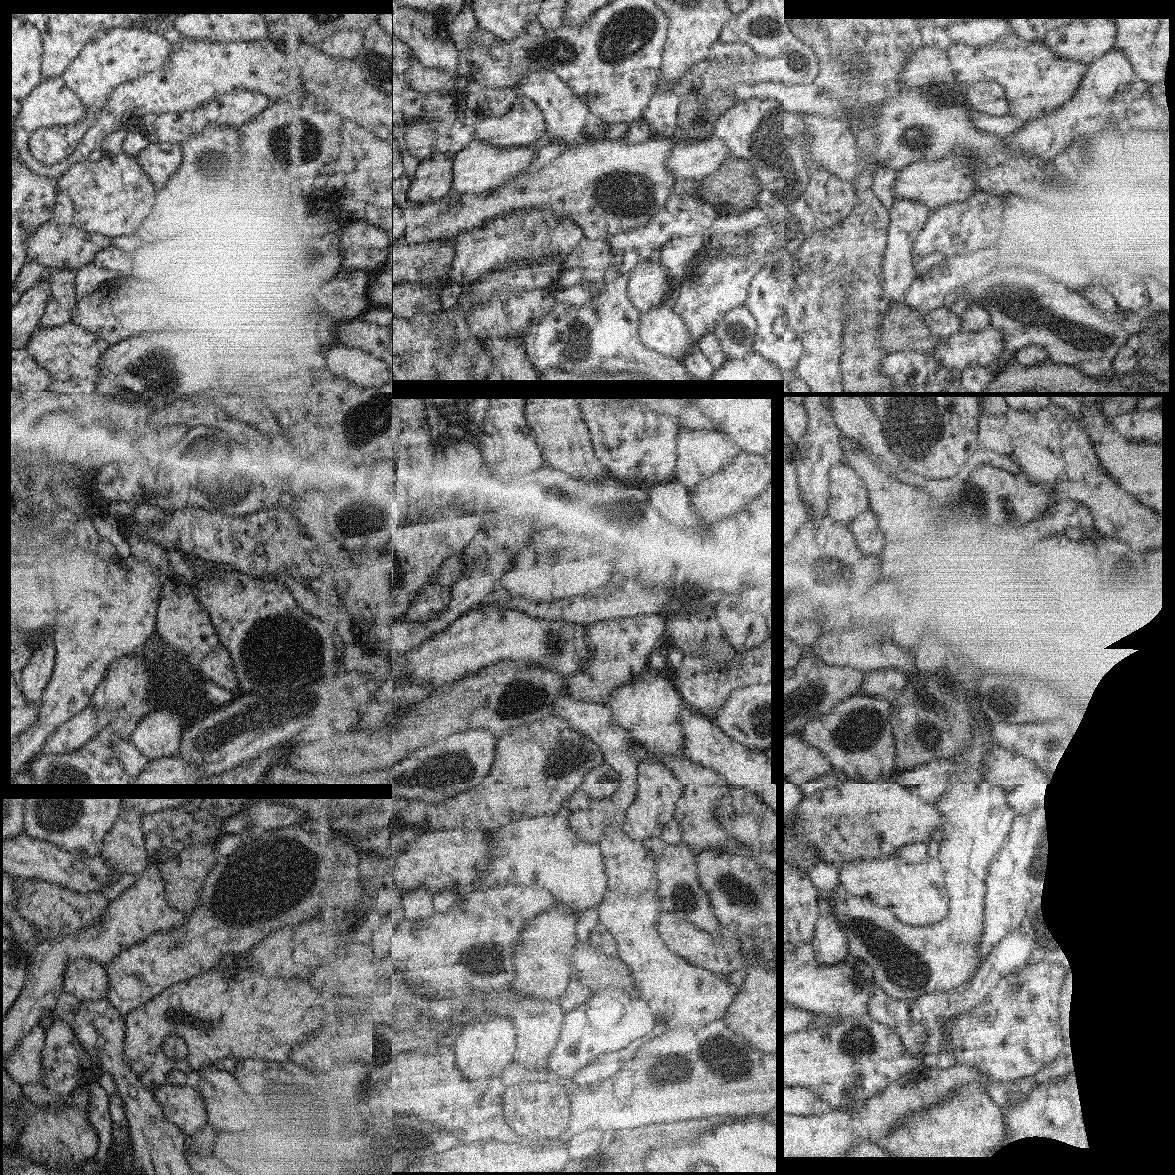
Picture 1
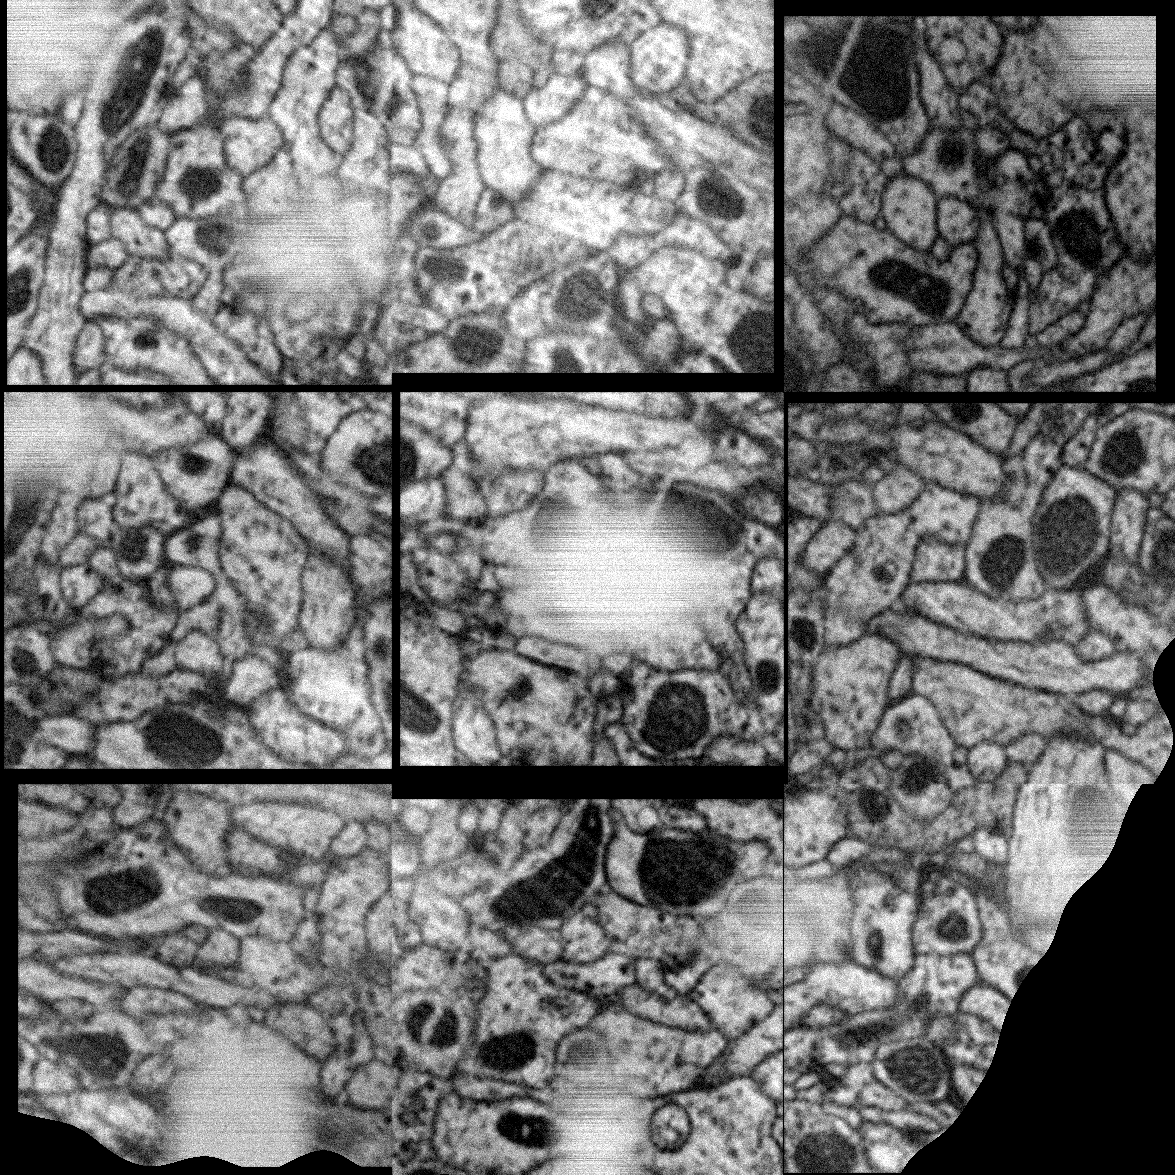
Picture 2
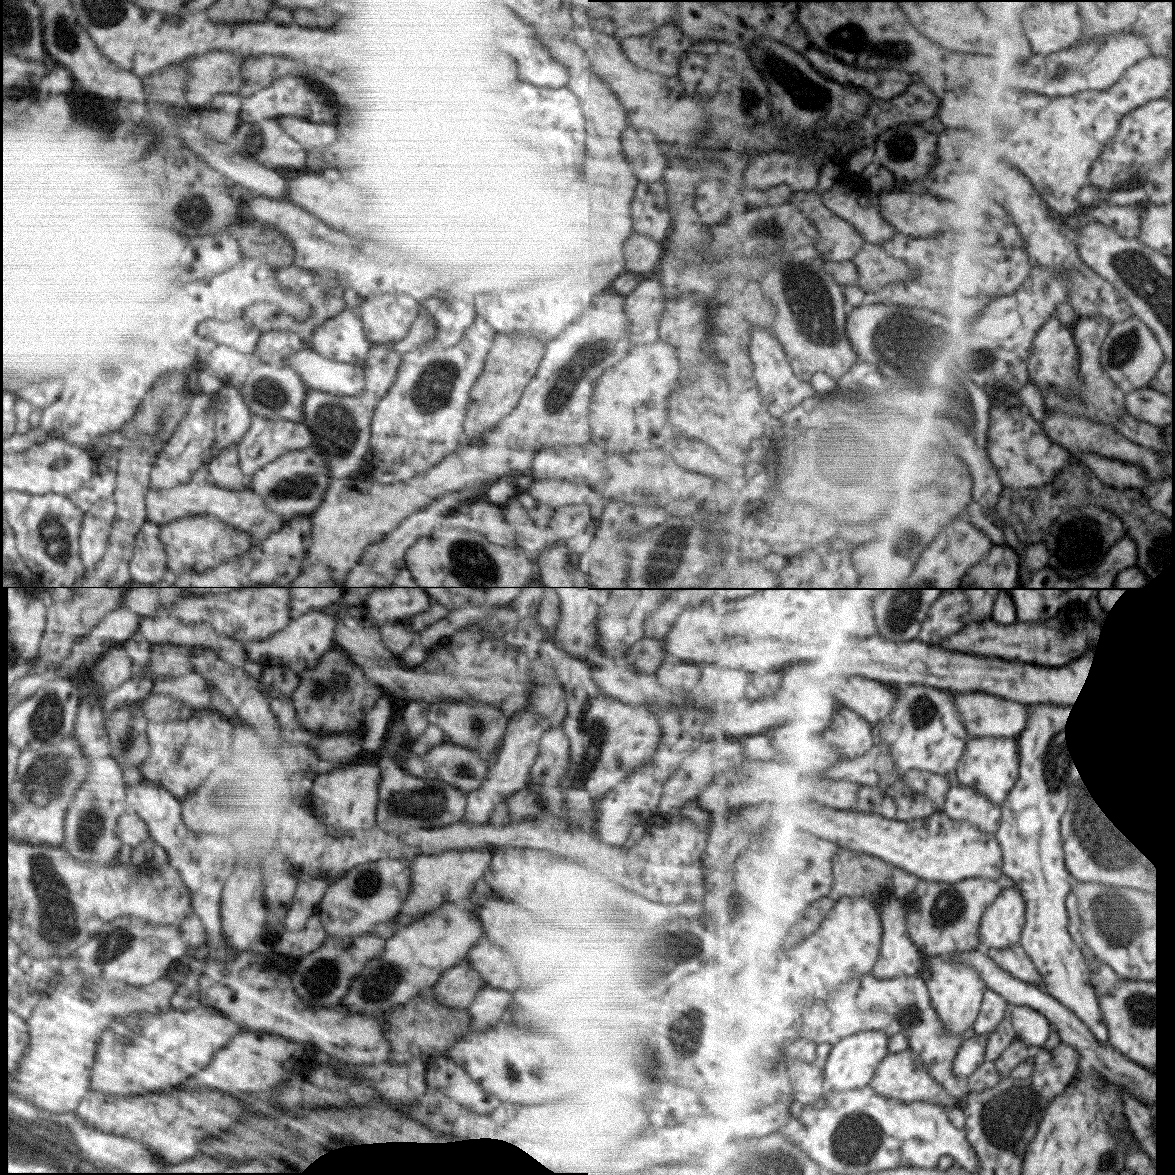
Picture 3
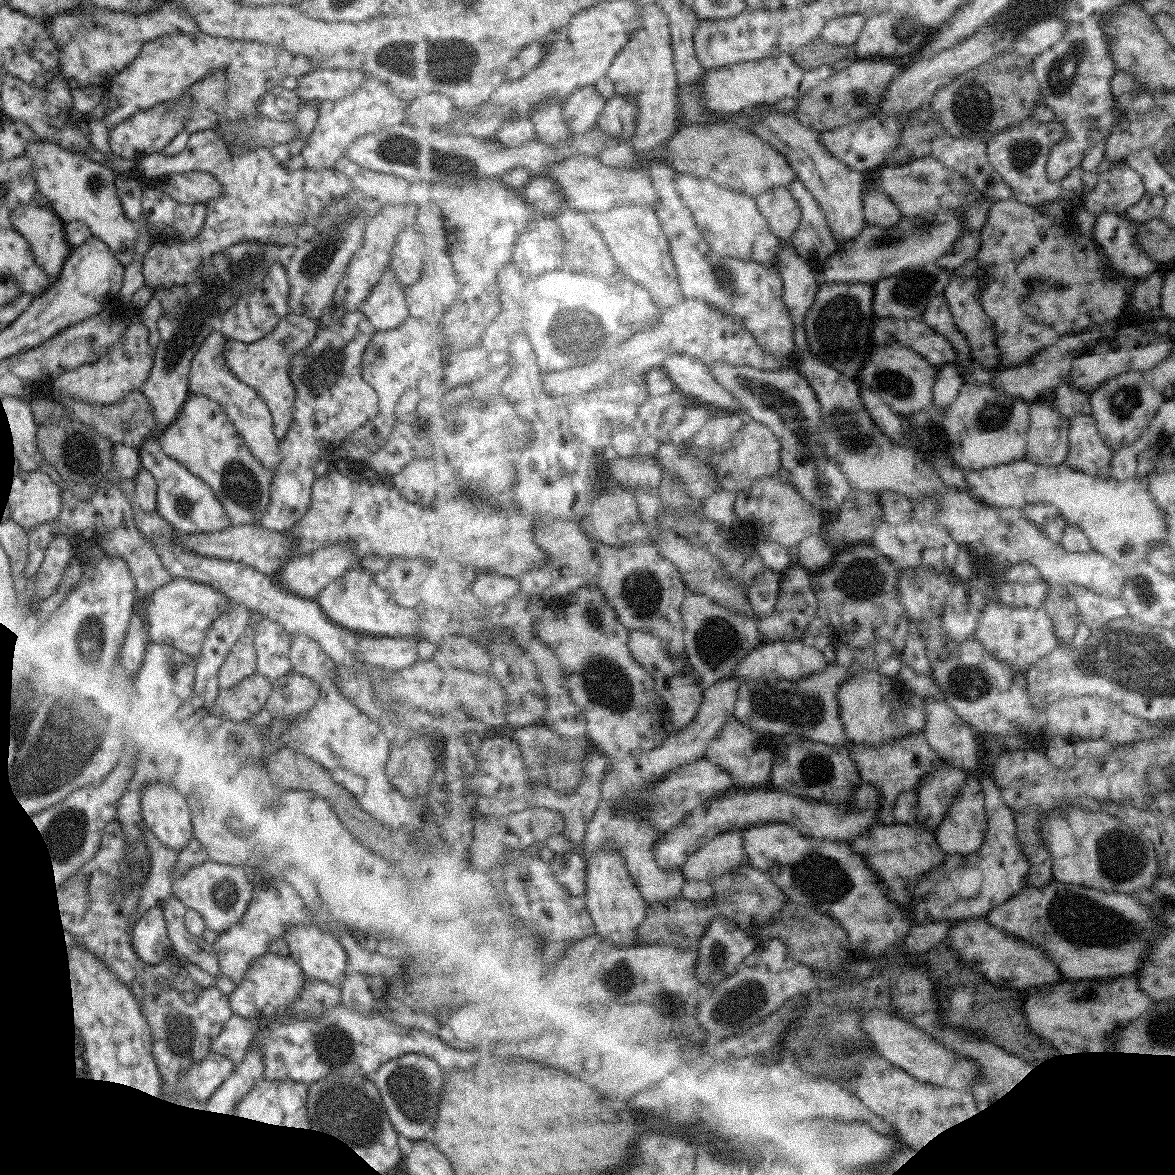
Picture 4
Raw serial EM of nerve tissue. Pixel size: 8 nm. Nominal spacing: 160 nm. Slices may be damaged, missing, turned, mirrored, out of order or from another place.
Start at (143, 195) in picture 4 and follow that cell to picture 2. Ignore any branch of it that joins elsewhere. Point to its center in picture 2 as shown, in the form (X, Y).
(684, 980)

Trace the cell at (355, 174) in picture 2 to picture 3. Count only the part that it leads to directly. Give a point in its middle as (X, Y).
(305, 896)

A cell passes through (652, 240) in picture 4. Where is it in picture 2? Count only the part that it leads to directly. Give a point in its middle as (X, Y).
(325, 618)

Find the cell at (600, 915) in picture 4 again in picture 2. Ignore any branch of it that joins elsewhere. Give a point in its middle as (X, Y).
(658, 55)

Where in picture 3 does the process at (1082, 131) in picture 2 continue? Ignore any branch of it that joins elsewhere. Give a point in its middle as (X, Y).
(1000, 1123)

